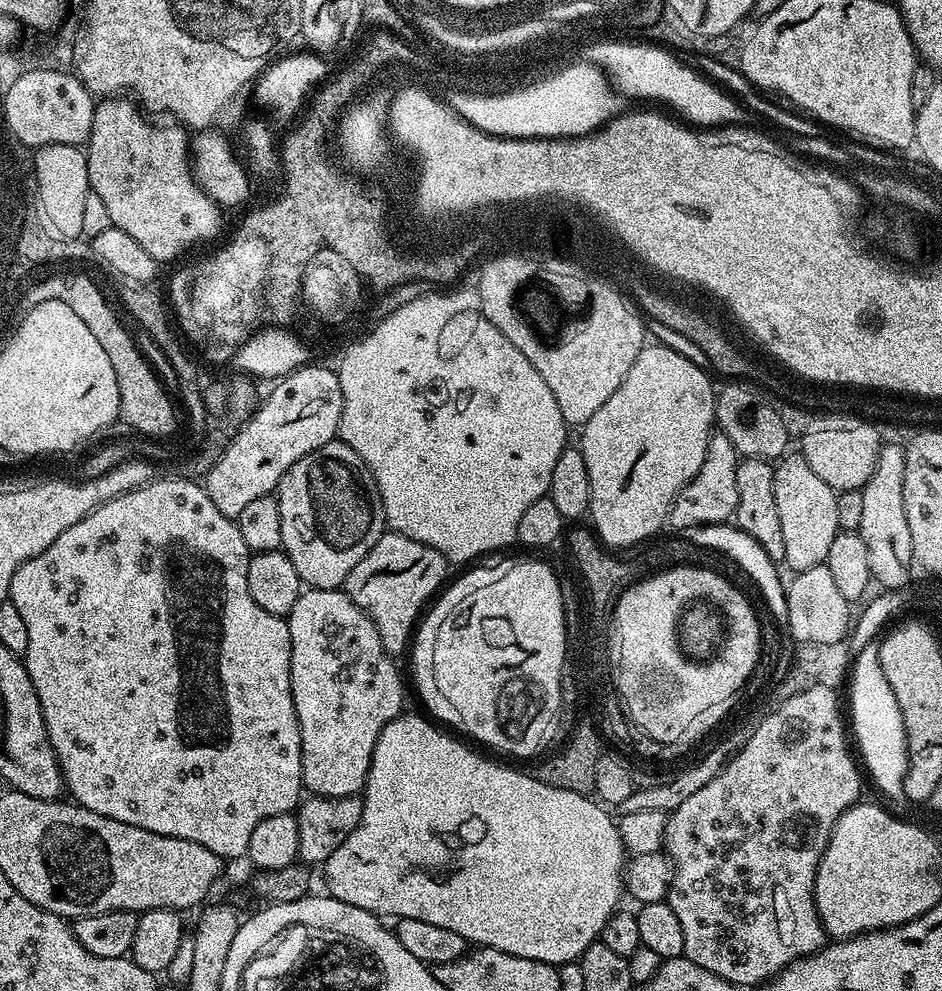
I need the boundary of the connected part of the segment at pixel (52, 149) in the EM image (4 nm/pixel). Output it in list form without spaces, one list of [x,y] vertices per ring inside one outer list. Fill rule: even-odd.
[[[51,144],[35,149],[30,168],[36,176],[37,197],[55,236],[78,240],[82,237],[82,214],[88,193],[88,158],[83,147],[75,144]]]

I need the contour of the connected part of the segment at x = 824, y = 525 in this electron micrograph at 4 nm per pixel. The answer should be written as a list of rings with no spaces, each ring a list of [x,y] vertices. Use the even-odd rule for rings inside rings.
[[[799,454],[785,455],[775,465],[774,502],[778,502],[778,522],[782,526],[782,539],[786,545],[783,563],[792,567],[793,573],[810,570],[825,563],[830,554],[838,526],[837,493],[833,492]]]

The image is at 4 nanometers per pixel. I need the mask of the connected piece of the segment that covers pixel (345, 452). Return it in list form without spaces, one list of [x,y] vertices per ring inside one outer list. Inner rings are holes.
[[[337,438],[326,446],[298,458],[280,480],[275,493],[282,510],[282,550],[294,562],[301,581],[308,588],[340,588],[344,579],[366,558],[370,546],[386,531],[384,507],[371,470],[350,445]]]

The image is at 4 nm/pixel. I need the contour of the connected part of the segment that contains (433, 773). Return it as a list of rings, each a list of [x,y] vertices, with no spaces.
[[[401,714],[391,720],[378,736],[374,746],[374,754],[370,762],[368,780],[364,784],[362,799],[362,818],[354,828],[354,834],[330,854],[330,858],[322,865],[324,880],[328,883],[327,895],[338,902],[346,902],[350,906],[358,906],[362,910],[372,912],[381,918],[418,918],[418,922],[431,922],[434,926],[443,926],[446,930],[454,930],[454,934],[462,934],[469,945],[481,948],[502,950],[502,954],[514,954],[518,958],[534,958],[547,964],[571,964],[579,961],[582,953],[591,944],[597,943],[606,926],[606,922],[621,907],[620,892],[625,891],[624,869],[626,867],[626,849],[615,819],[607,816],[605,809],[595,799],[582,793],[556,789],[544,785],[516,768],[507,764],[495,764],[476,752],[471,752],[464,744],[455,740],[455,735],[447,731],[439,732],[431,719],[423,720],[420,716]]]

